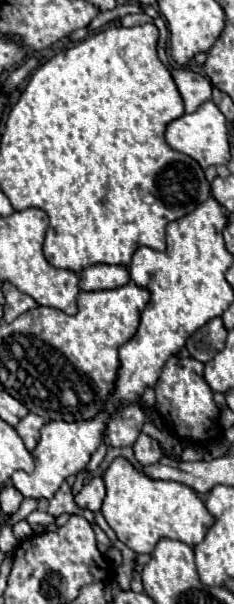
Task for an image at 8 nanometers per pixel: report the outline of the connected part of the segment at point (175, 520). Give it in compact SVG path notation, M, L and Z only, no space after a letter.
M122 456L114 458L102 474L102 480L106 486L106 498L100 512L116 536L136 554L150 554L160 538L172 538L196 546L214 522L212 514L192 488L172 480L154 480L144 472L138 472L138 468Z

